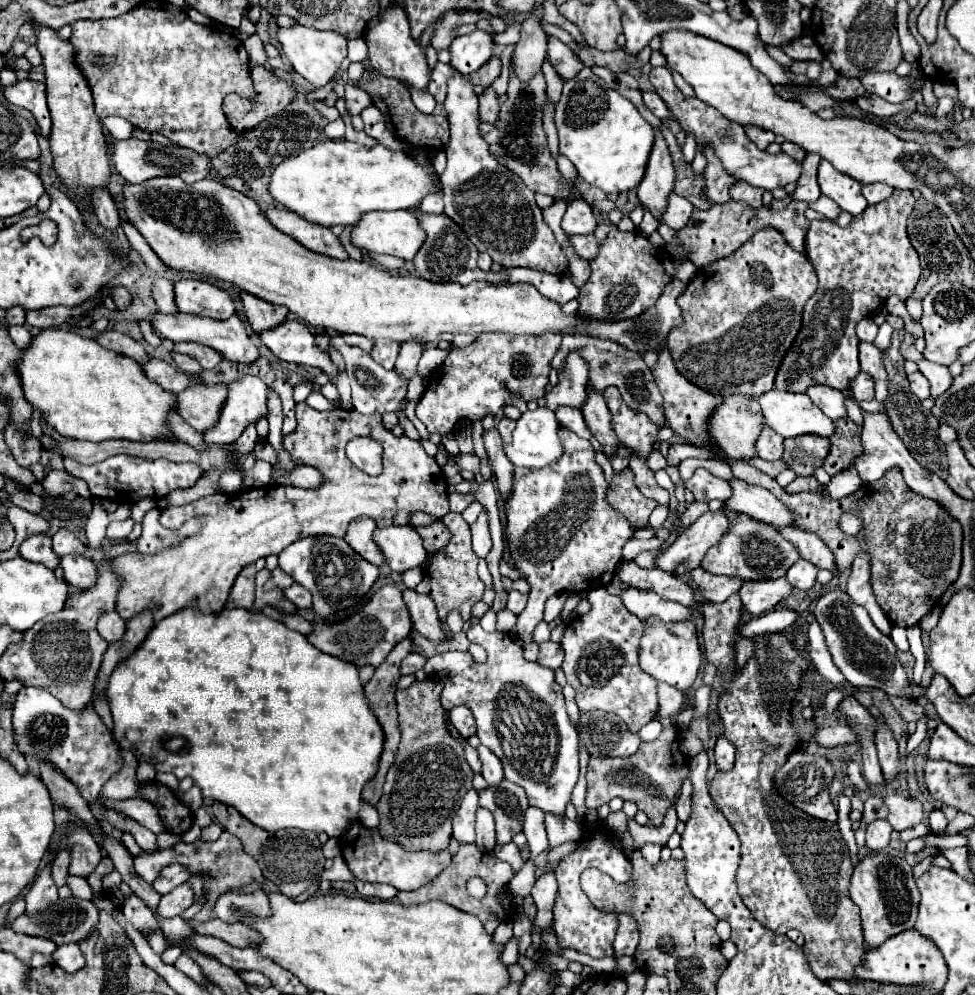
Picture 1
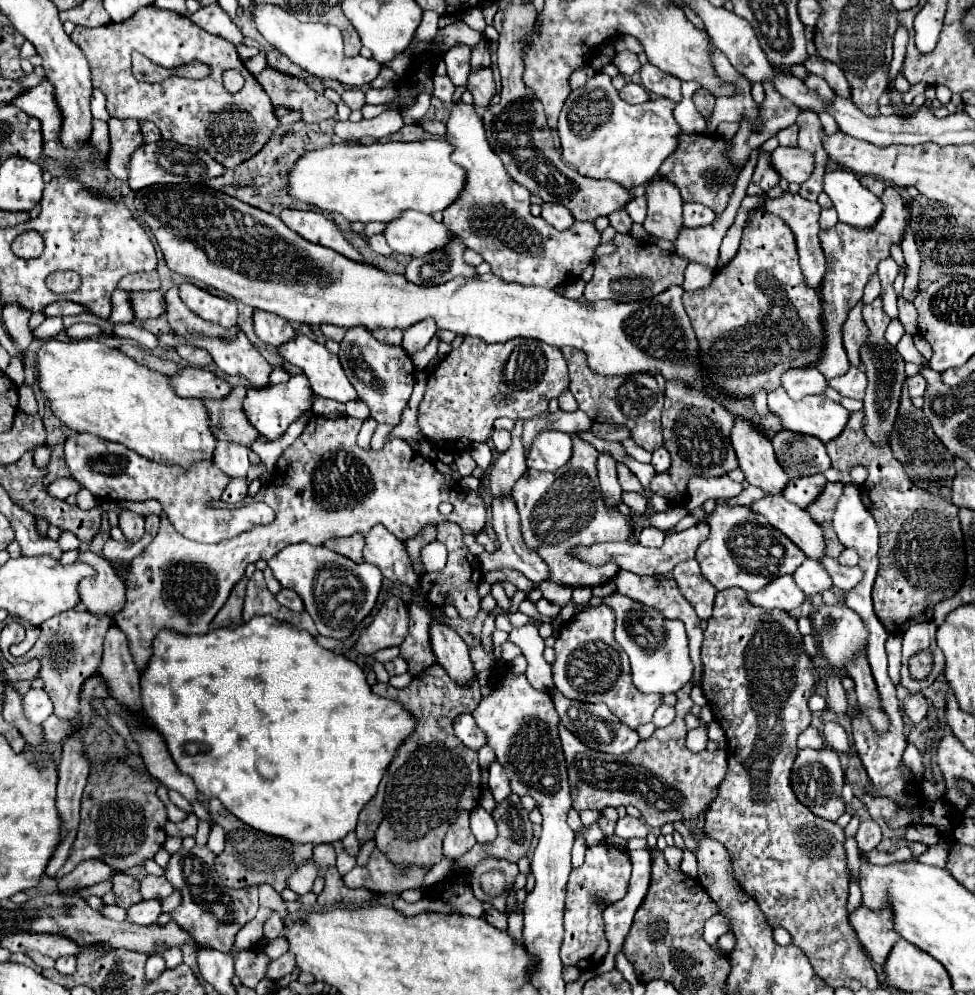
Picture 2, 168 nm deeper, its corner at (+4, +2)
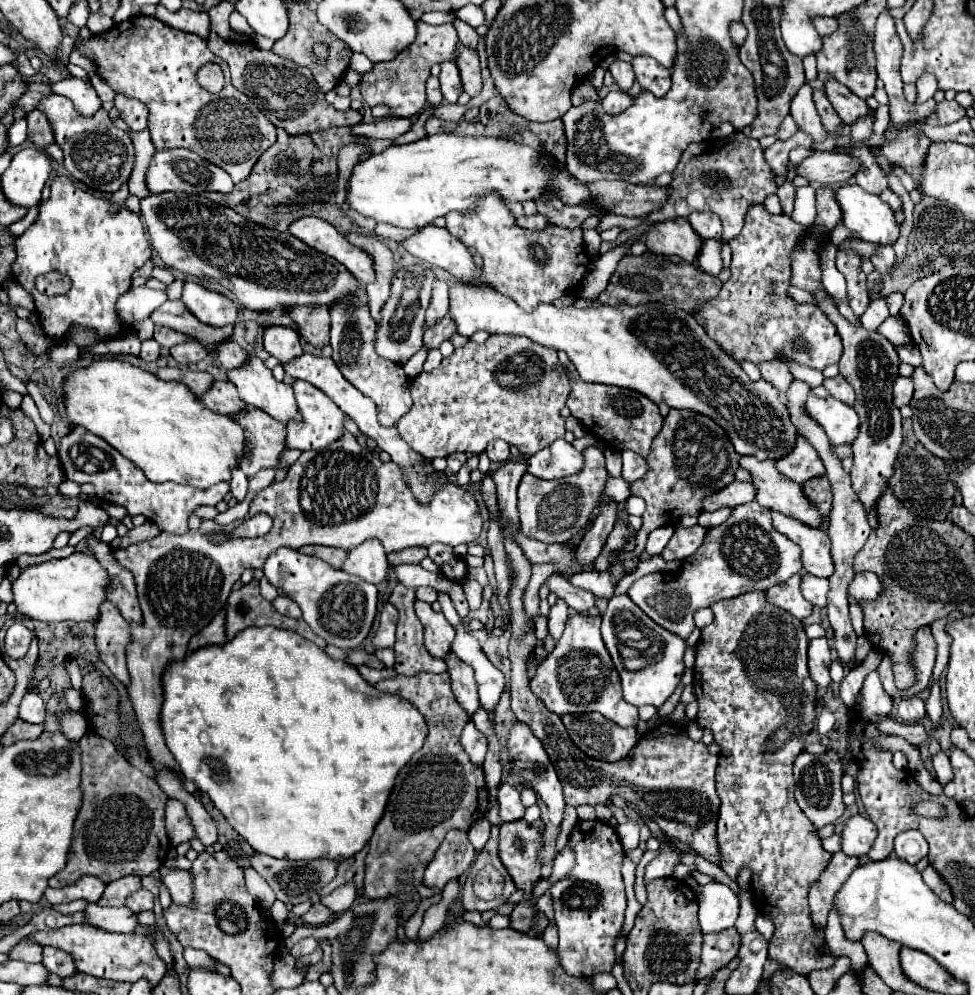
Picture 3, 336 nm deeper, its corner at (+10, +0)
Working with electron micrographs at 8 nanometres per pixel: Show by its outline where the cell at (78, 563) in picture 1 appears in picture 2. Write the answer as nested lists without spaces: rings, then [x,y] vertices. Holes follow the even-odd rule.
[[[81,552],[79,562],[89,564],[97,570],[95,578],[85,578],[79,584],[81,602],[91,614],[105,614],[111,618],[111,626],[115,626],[115,614],[125,606],[125,582],[115,574],[115,570],[107,564],[103,556],[93,552]]]

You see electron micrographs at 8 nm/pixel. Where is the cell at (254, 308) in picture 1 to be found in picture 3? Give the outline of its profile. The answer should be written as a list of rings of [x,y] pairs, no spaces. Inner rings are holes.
[[[267,326],[263,342],[265,350],[283,364],[303,352],[299,344],[299,334],[287,326]]]

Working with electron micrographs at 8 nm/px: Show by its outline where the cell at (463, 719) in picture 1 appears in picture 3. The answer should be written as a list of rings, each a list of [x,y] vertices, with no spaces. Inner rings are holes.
[[[469,720],[461,732],[461,746],[469,754],[471,762],[481,766],[487,754],[487,738],[477,730],[477,726]]]

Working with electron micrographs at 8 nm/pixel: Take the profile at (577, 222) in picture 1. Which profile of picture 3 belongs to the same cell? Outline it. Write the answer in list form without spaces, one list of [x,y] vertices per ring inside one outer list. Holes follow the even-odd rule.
[[[533,214],[533,216],[521,216],[517,218],[517,224],[529,230],[543,230],[549,226],[549,220],[543,214]]]

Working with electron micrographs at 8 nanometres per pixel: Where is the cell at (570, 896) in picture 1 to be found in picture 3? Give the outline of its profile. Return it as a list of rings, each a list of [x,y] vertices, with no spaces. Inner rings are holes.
[[[599,820],[579,822],[571,832],[569,842],[575,848],[577,864],[563,880],[551,886],[555,924],[559,930],[557,954],[561,968],[567,974],[591,978],[599,972],[611,972],[615,962],[613,944],[627,906],[621,876],[624,850],[617,832]]]

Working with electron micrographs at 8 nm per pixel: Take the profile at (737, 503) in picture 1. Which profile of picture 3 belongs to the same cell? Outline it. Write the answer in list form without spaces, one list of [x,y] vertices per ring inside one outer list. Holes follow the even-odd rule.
[[[771,512],[773,526],[801,548],[801,562],[805,572],[829,578],[833,574],[833,560],[829,554],[829,536],[819,528],[809,528],[781,512]]]

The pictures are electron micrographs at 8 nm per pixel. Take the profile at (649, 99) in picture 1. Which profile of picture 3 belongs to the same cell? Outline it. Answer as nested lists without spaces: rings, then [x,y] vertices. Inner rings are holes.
[[[611,90],[607,92],[607,96],[603,98],[603,108],[605,112],[609,114],[619,114],[623,110],[627,110],[631,104],[633,104],[635,96],[627,94],[627,92],[621,92],[621,90]]]

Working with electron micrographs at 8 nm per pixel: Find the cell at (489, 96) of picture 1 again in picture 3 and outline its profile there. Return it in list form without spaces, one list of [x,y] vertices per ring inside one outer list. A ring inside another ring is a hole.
[[[459,44],[459,56],[455,58],[459,72],[461,72],[461,82],[463,82],[463,90],[473,98],[481,92],[483,84],[481,84],[481,64],[479,64],[479,56],[475,50]]]

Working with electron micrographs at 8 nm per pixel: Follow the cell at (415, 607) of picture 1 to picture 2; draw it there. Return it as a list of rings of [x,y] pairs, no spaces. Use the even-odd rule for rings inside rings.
[[[431,624],[431,646],[437,656],[437,662],[447,670],[447,674],[459,686],[471,686],[475,680],[475,668],[469,656],[469,646],[461,636],[443,624]]]

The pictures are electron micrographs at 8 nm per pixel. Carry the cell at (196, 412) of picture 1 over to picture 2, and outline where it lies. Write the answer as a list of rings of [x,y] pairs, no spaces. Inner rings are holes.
[[[235,386],[235,390],[227,398],[203,402],[211,414],[211,428],[215,430],[217,440],[251,446],[261,436],[245,416],[245,394],[245,386]]]

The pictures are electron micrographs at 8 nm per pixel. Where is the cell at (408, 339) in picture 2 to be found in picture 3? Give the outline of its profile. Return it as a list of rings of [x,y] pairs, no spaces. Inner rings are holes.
[[[435,280],[433,298],[431,298],[431,304],[425,314],[425,328],[431,328],[433,324],[437,324],[437,320],[441,320],[447,314],[447,308],[449,308],[449,294],[447,292],[449,292],[449,284],[443,280]]]

